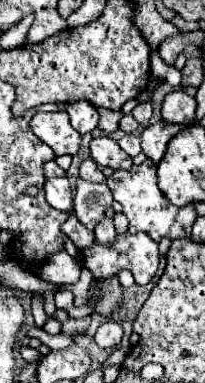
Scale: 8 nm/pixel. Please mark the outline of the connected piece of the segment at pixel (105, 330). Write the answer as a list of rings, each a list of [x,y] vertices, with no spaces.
[[[114,320],[104,322],[96,330],[94,340],[96,340],[96,344],[100,348],[116,348],[120,344],[120,340],[122,340],[122,326],[120,326],[120,322],[114,322]]]

